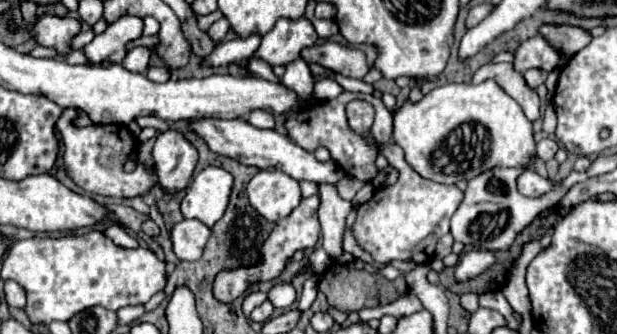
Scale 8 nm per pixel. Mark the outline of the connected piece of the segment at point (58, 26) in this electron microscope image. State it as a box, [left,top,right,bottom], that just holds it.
[29,16,81,54]

